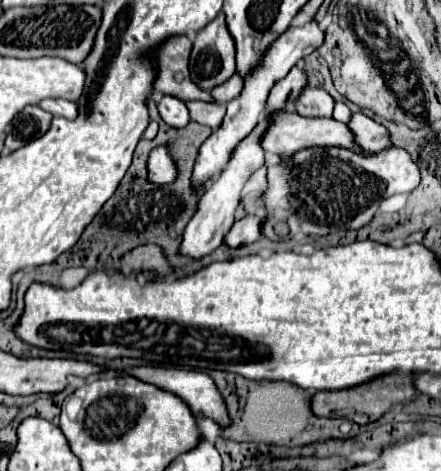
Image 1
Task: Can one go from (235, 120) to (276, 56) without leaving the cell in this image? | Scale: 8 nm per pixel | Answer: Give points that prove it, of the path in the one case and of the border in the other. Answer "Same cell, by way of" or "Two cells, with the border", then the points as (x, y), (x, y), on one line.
Same cell, by way of (236, 120)

